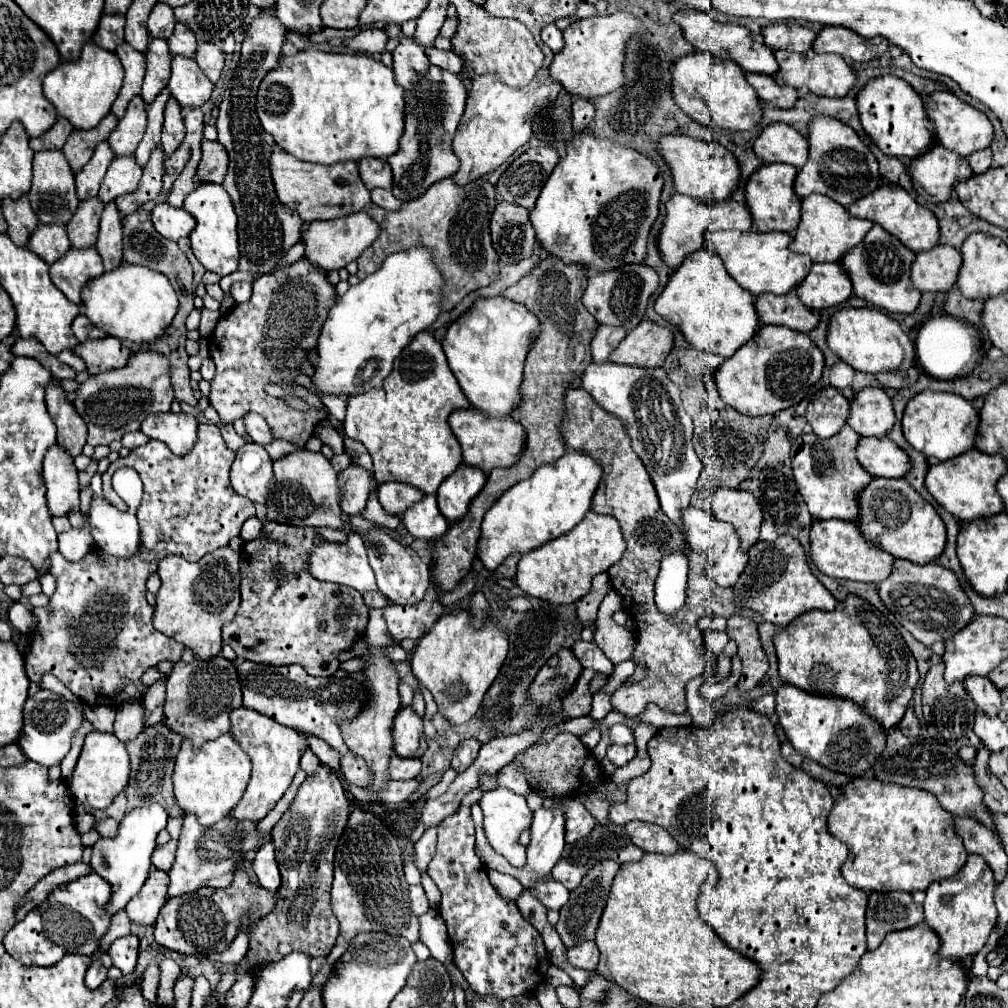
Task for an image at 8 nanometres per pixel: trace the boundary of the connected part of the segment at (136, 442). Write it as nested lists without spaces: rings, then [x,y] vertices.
[[[128,432],[124,438],[122,438],[122,446],[128,448],[128,450],[136,450],[140,446],[144,446],[150,438],[144,436],[142,432]]]

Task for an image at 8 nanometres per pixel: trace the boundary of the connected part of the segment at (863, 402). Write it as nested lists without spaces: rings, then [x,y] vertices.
[[[878,386],[862,388],[850,404],[848,426],[860,436],[884,438],[894,426],[894,408],[888,394]]]

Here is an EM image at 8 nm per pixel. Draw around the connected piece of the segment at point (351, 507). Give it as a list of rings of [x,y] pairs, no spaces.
[[[350,464],[342,470],[338,474],[338,482],[342,488],[342,512],[348,516],[362,514],[370,492],[378,488],[374,474],[358,464]]]

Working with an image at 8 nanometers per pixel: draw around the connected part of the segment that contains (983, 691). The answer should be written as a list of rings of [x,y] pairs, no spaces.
[[[970,676],[970,680],[964,680],[966,692],[974,698],[974,702],[988,714],[988,716],[998,716],[1000,712],[1000,690],[992,684],[990,678],[980,678],[980,676]]]

